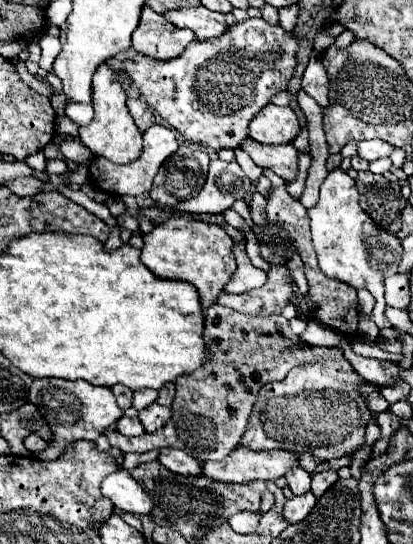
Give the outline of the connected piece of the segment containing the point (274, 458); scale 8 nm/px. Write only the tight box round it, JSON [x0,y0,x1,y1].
[204,446,298,484]

